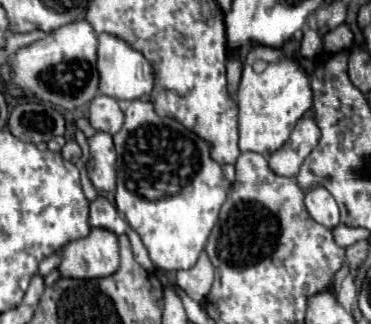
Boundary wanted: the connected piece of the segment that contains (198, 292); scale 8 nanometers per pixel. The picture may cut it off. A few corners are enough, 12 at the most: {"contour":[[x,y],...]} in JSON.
{"contour":[[205,252],[189,270],[177,272],[177,284],[203,304],[215,268]]}

